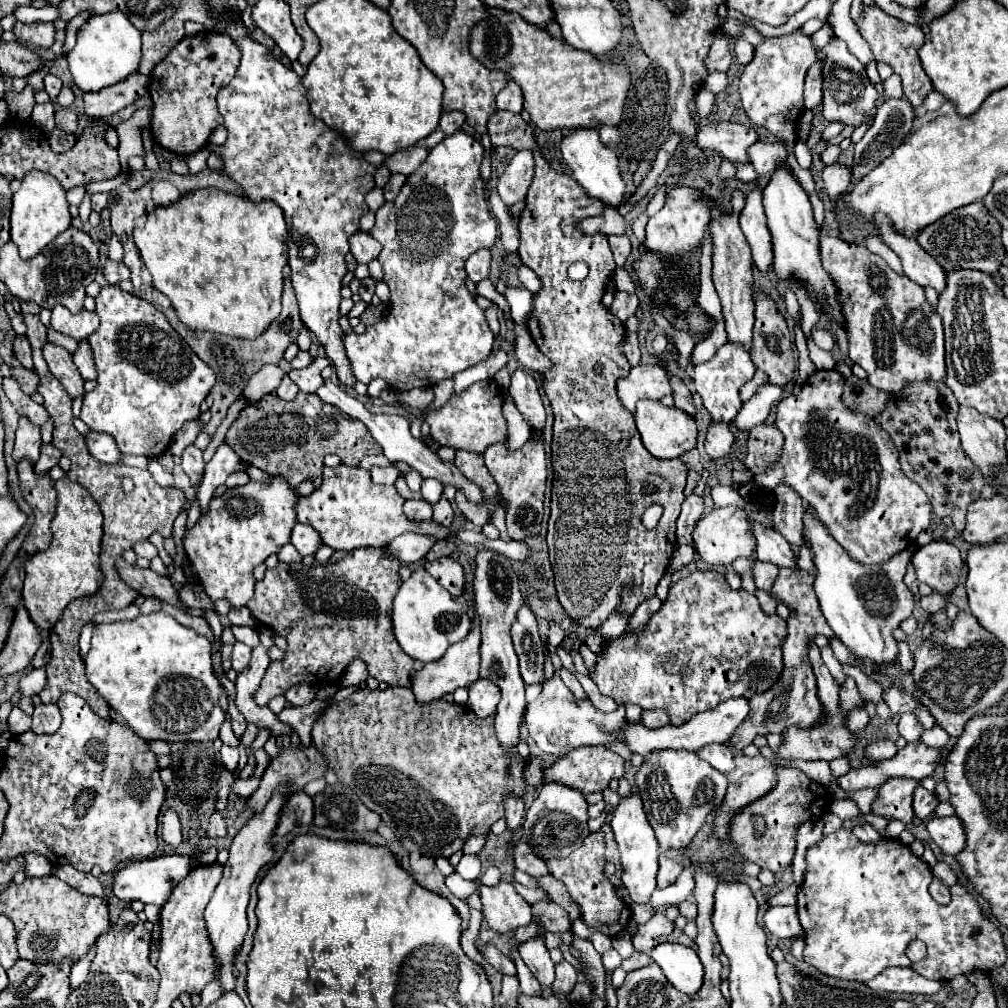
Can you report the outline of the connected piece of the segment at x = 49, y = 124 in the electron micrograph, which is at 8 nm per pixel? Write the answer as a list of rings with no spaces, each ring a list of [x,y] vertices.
[[[51,101],[43,104],[36,104],[31,114],[32,121],[39,129],[50,132],[57,128],[54,113],[55,110]]]

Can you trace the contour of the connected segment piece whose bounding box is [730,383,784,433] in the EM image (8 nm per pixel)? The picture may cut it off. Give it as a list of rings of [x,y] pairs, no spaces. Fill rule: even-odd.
[[[772,383],[758,387],[758,391],[746,403],[742,403],[740,413],[730,421],[730,425],[738,433],[750,433],[756,425],[764,423],[774,401],[778,401],[782,397],[782,391],[784,391],[782,387],[772,385]]]

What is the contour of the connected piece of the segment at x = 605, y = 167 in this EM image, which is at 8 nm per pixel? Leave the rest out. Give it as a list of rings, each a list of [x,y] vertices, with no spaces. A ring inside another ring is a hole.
[[[572,129],[572,131],[568,131],[560,141],[560,151],[562,151],[564,161],[572,169],[574,179],[584,187],[584,191],[590,197],[594,197],[606,205],[612,205],[612,207],[618,207],[620,203],[624,203],[626,185],[620,177],[618,157],[612,149],[608,149],[600,141],[600,135],[596,129]]]

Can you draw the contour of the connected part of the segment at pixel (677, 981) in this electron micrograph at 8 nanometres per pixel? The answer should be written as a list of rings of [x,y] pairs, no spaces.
[[[660,943],[650,951],[650,957],[678,991],[694,995],[702,987],[704,969],[694,949],[678,943]]]

